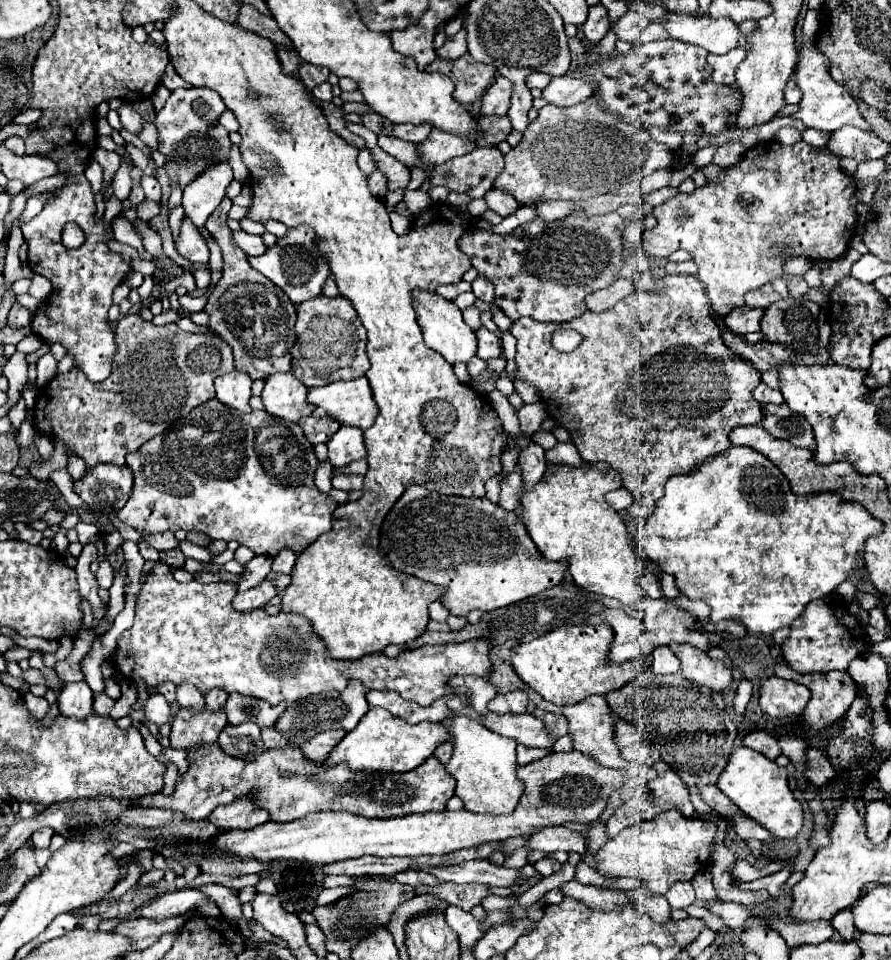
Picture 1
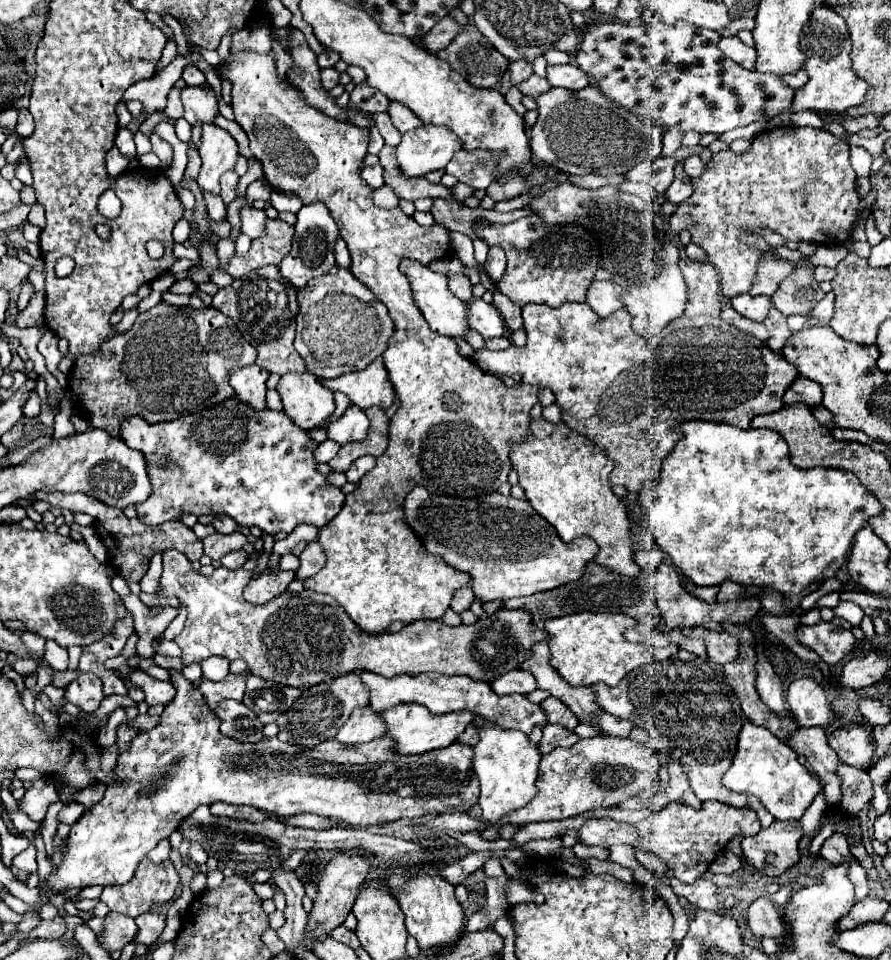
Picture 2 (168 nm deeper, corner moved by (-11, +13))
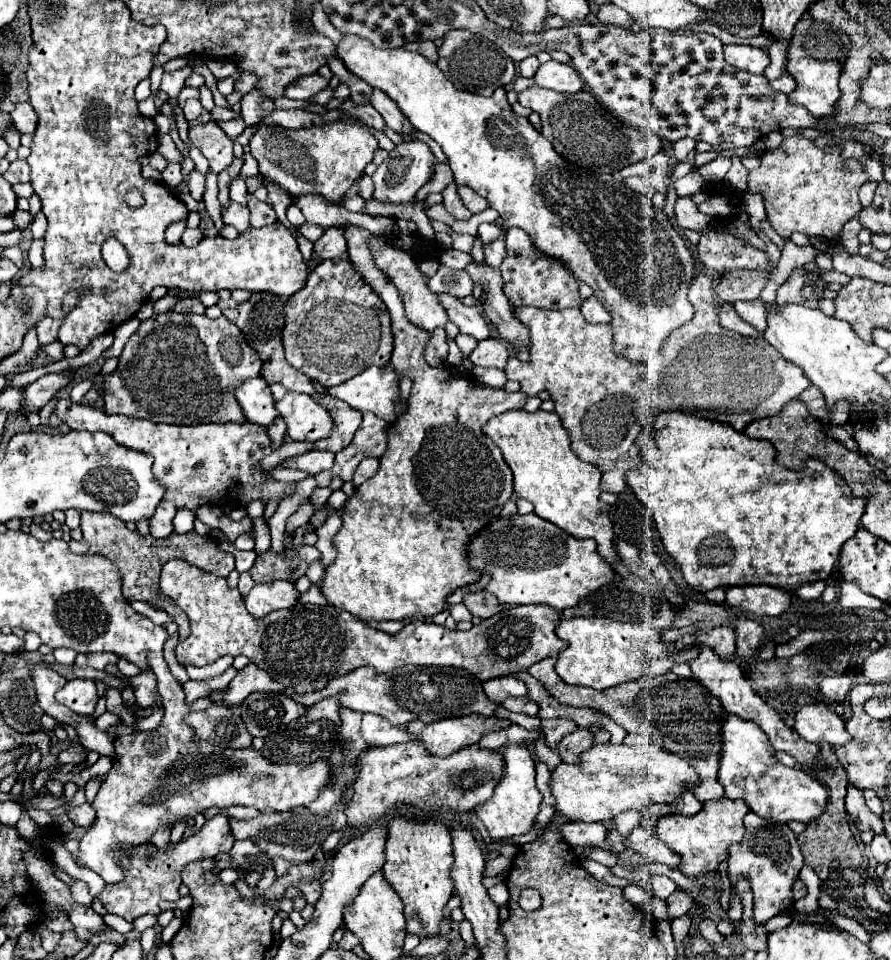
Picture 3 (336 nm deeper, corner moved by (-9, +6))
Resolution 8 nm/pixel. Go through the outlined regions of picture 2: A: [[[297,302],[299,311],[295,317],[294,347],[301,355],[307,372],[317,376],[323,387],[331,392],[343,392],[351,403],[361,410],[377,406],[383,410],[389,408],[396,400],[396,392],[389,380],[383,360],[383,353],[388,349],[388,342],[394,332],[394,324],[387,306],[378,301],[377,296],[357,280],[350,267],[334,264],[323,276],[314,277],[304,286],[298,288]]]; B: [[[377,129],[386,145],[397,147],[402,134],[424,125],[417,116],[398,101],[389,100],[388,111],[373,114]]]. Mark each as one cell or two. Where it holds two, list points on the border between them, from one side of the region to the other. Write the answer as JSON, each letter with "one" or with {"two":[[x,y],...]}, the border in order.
{"A":{"two":[[382,356],[376,356],[361,369],[346,372],[334,378],[323,378],[320,380]]},"B":{"two":[[386,112],[391,123],[401,134]]}}

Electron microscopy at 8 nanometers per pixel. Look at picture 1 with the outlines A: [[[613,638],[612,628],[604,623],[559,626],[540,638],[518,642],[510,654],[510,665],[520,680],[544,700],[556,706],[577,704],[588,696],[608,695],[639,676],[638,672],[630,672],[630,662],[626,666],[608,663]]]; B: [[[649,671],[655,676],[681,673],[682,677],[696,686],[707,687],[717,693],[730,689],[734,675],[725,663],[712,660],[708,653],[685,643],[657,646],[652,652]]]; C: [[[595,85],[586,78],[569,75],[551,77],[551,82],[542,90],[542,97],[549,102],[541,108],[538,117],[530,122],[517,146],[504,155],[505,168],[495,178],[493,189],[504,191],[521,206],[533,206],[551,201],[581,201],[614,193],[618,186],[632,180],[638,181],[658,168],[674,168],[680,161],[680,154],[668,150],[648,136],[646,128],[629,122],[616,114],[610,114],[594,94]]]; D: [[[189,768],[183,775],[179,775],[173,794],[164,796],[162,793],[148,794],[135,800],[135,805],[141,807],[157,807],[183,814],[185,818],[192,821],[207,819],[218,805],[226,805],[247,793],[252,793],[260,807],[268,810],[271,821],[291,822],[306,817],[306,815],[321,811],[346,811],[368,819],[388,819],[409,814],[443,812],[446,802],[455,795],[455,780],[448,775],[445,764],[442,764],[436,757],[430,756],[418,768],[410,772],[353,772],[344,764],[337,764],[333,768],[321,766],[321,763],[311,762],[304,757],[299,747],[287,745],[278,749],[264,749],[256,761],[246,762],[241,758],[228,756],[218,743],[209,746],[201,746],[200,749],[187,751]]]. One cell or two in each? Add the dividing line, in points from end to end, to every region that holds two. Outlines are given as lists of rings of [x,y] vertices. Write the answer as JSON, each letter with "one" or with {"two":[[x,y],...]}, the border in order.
{"A":"one","B":{"two":[[670,646],[670,650],[679,659],[679,669],[681,672]]},"C":{"two":[[592,96],[568,107],[560,107],[549,103]]},"D":"one"}

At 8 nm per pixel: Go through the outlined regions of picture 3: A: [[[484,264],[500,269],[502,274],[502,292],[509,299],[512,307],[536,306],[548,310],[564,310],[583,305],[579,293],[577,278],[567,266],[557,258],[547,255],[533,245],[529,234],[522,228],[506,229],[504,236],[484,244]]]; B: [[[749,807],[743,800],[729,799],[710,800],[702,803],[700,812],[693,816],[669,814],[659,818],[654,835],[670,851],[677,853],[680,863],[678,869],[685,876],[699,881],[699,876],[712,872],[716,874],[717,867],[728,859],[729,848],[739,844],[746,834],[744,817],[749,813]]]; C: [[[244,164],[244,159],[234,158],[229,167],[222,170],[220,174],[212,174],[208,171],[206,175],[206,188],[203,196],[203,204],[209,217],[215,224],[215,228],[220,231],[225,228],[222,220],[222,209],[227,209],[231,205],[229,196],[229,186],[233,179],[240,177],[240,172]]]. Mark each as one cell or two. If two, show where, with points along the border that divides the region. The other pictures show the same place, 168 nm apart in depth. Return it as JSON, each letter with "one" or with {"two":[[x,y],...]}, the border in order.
{"A":{"two":[[503,236],[505,255],[499,266],[500,268]]},"B":"one","C":{"two":[[218,175],[217,199],[222,208]]}}

